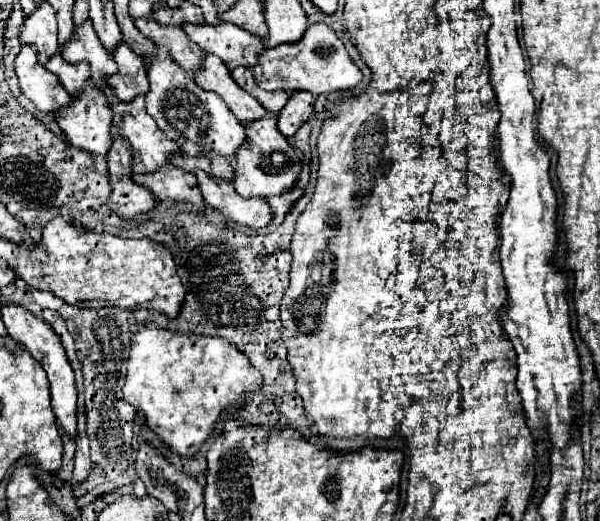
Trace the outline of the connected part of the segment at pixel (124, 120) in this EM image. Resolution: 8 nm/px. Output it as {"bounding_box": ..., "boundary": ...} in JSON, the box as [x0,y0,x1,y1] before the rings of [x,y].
{"bounding_box":[112,95,178,173],"boundary":[[[138,95],[138,97],[134,97],[134,101],[126,101],[126,103],[116,101],[112,105],[112,111],[114,111],[112,125],[118,129],[120,137],[126,137],[132,145],[132,151],[134,151],[132,171],[152,173],[152,171],[156,171],[168,163],[170,153],[178,153],[178,145],[164,135],[164,131],[156,125],[156,121],[152,117],[148,117],[146,107],[144,107],[144,95]]]}

